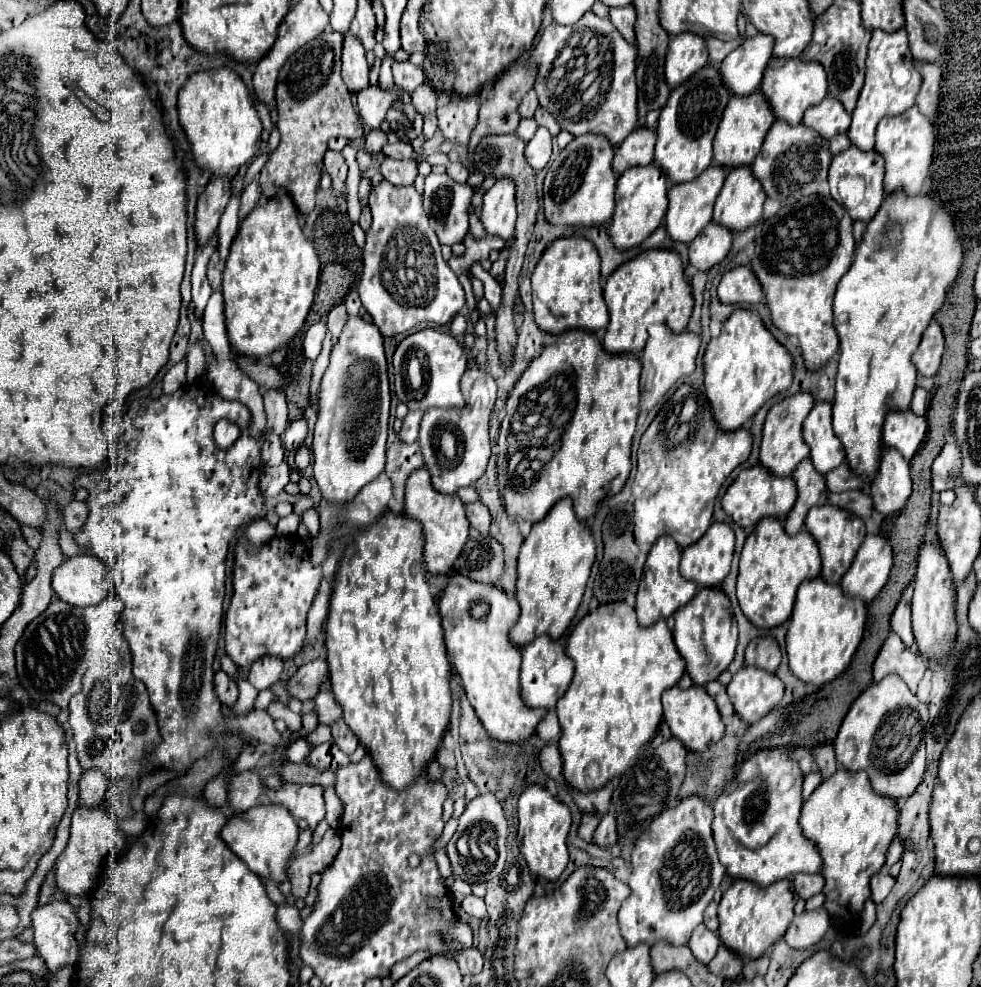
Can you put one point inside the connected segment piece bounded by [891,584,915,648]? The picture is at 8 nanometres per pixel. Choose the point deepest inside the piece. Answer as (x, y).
(901, 620)

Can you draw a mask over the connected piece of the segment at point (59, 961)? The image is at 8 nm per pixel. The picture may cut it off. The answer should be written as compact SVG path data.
M67 900L39 906L33 912L33 944L49 970L59 970L65 964L77 962L77 928L79 918Z

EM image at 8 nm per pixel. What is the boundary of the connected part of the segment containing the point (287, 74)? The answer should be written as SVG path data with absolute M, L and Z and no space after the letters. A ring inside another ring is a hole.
M319 34L289 56L277 80L277 128L281 132L281 142L265 162L259 186L265 198L285 190L291 194L291 200L301 214L309 214L315 208L315 192L323 174L327 140L331 136L345 136L351 140L365 136L365 126L351 106L351 96L341 78L341 46L343 34Z

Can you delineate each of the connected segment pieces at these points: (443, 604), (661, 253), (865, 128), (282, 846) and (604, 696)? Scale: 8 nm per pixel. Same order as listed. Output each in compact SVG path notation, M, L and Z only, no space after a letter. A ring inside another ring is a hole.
M451 574L449 582L439 594L439 612L443 618L443 628L445 628L445 644L449 652L449 662L459 674L465 694L477 712L477 718L485 726L491 738L503 740L503 742L523 742L529 736L535 734L535 728L543 714L547 710L533 710L527 708L525 702L521 700L519 694L519 666L521 666L521 648L513 646L509 642L509 630L517 622L519 616L519 604L515 598L509 598L503 590L495 586L481 586L481 582L473 582L469 576L463 574Z
M647 250L617 268L605 282L605 302L611 322L601 340L609 354L639 356L647 344L649 324L667 324L673 334L681 334L693 310L691 286L683 276L681 258L671 250Z
M905 28L897 32L883 32L873 30L871 42L867 48L867 60L865 60L865 84L861 88L861 94L857 98L857 106L851 112L853 122L847 130L847 136L853 146L867 152L873 150L875 142L875 128L883 116L897 116L907 112L917 98L917 92L921 88L921 74L915 70L907 46L907 34Z
M261 804L253 810L233 814L221 828L221 840L263 880L287 880L287 862L293 856L299 828L295 818L281 804Z
M627 602L601 604L595 612L589 612L573 628L565 654L575 662L575 676L555 710L561 724L559 752L563 760L563 778L571 790L591 792L603 788L615 776L621 776L637 760L641 746L655 736L663 718L661 694L679 682L685 672L685 660L677 654L665 620L641 628L635 620L635 610Z

